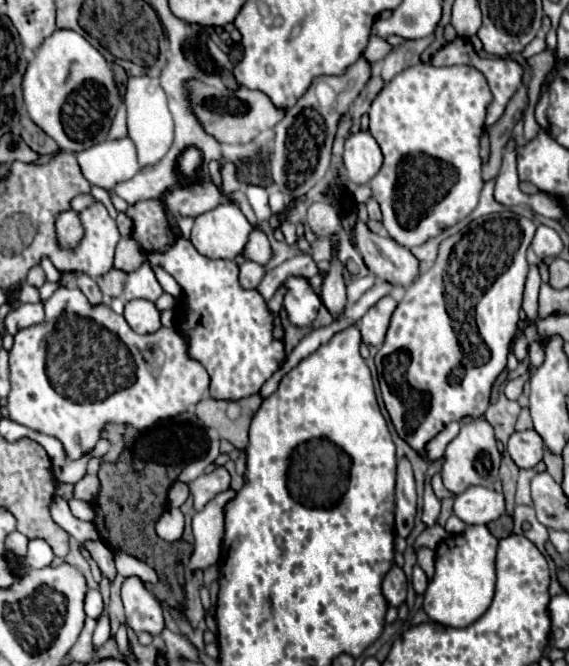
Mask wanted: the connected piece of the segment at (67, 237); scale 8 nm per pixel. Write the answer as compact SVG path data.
M67 211L61 213L57 219L57 237L61 241L61 245L65 247L75 247L79 243L79 239L83 237L83 227L79 223L77 213Z

